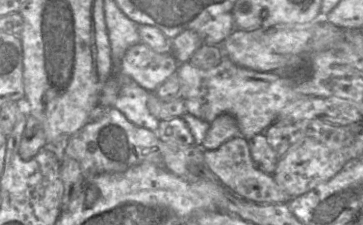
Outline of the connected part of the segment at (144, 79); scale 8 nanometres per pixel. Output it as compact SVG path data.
M139 42L124 54L119 73L132 78L141 88L154 92L159 85L176 75L179 63L171 53L158 53Z

